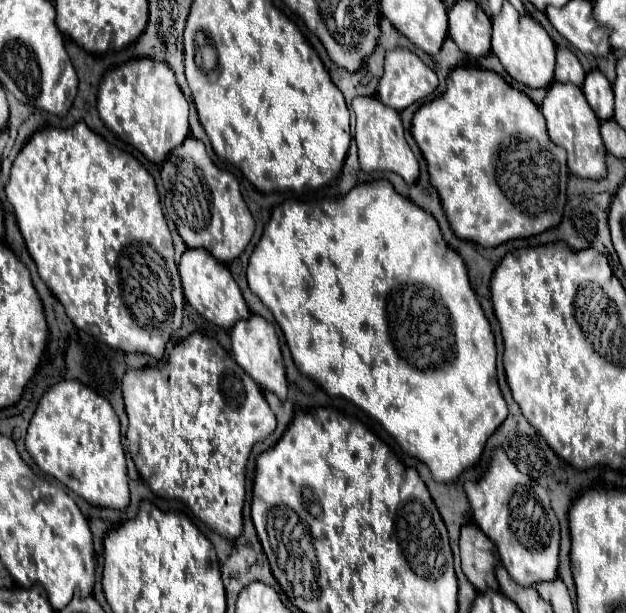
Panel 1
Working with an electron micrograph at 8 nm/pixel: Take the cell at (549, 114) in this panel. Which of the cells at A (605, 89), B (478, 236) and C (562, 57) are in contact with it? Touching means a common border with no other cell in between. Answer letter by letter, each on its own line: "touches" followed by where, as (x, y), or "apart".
A: touches (589, 105)
B: touches (553, 141)
C: touches (568, 82)

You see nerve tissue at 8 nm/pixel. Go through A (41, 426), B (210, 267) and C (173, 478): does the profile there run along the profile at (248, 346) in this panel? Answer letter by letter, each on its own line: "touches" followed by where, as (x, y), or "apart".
A: apart
B: touches (239, 320)
C: touches (245, 370)

